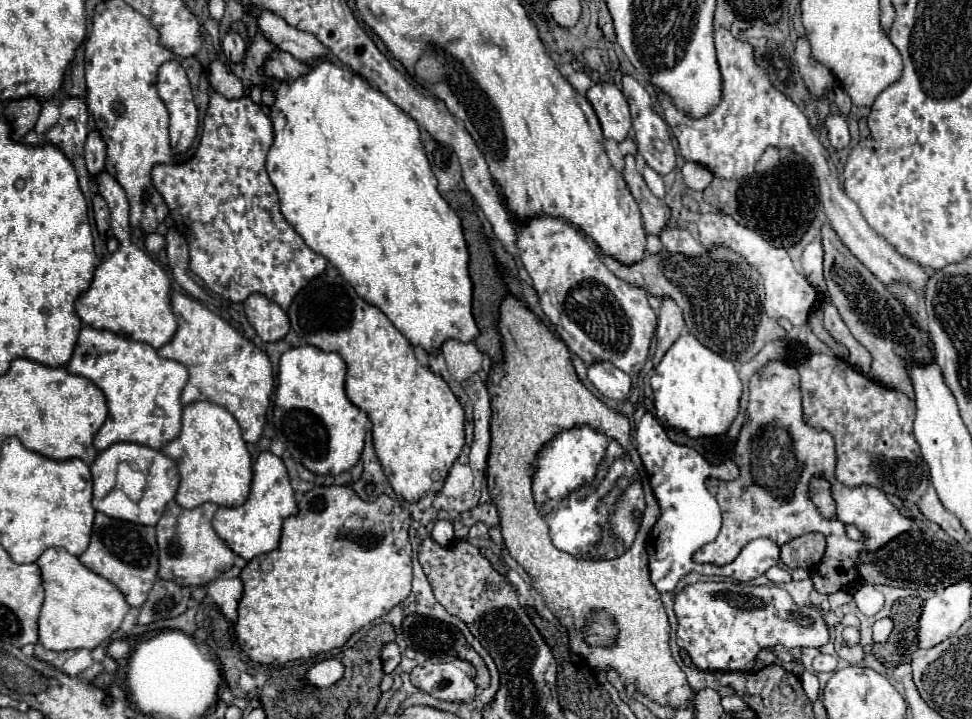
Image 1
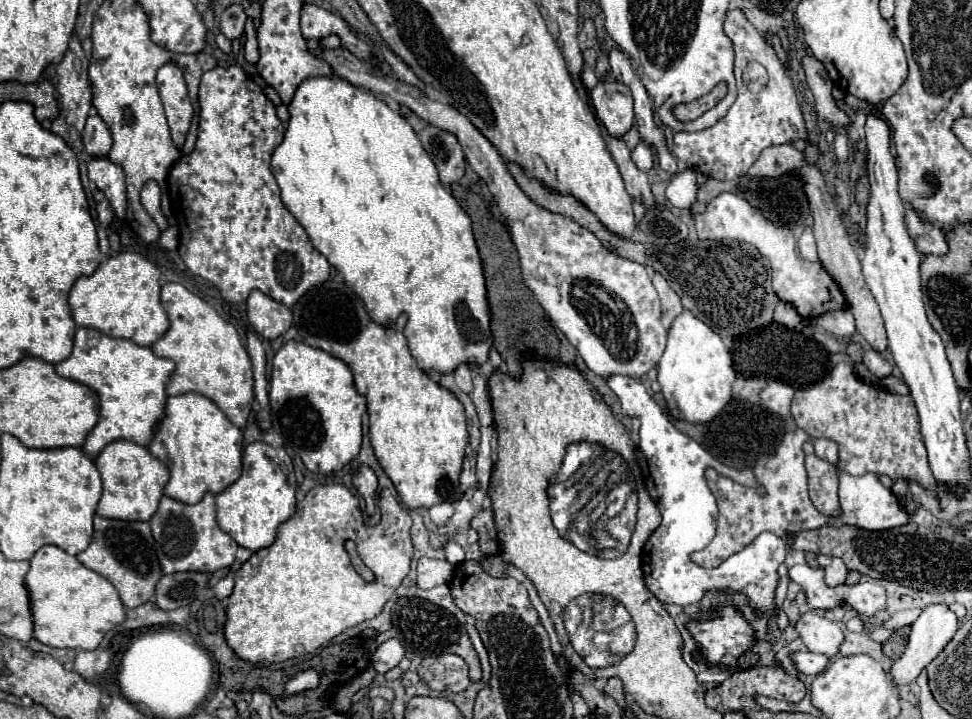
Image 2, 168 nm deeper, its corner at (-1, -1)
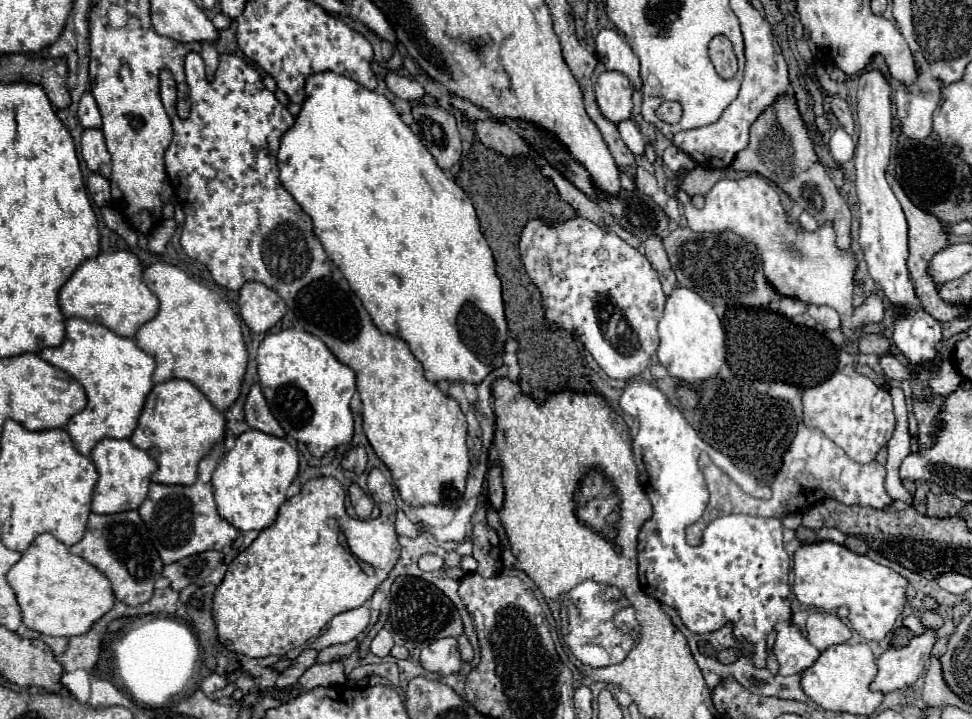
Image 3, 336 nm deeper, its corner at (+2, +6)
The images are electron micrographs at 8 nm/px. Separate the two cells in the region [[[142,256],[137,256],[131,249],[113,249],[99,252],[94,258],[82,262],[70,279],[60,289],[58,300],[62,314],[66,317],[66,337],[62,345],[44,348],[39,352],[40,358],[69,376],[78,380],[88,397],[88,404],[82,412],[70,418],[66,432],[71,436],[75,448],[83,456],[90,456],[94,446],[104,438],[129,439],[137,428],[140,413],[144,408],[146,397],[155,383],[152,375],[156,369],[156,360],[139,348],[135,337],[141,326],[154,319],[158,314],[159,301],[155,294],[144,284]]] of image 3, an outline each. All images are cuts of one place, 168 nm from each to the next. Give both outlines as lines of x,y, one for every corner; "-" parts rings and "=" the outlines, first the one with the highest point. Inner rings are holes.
113,249
110,252
99,252
94,258
82,262
60,289
58,300
62,314
66,319
76,317
96,321
120,336
135,339
141,326
154,319
160,308
158,298
144,284
143,275
147,264
142,264
142,259
142,256
137,256
131,249
=
73,317
66,320
66,337
62,345
55,348
44,348
39,355
48,364
64,370
69,376
78,380
86,391
86,397
88,397
86,408
72,416
65,428
80,454
90,456
94,446
104,438
131,438
137,428
137,421
144,408
146,397
155,385
152,375
156,369
156,360
139,348
135,339
120,336
96,321

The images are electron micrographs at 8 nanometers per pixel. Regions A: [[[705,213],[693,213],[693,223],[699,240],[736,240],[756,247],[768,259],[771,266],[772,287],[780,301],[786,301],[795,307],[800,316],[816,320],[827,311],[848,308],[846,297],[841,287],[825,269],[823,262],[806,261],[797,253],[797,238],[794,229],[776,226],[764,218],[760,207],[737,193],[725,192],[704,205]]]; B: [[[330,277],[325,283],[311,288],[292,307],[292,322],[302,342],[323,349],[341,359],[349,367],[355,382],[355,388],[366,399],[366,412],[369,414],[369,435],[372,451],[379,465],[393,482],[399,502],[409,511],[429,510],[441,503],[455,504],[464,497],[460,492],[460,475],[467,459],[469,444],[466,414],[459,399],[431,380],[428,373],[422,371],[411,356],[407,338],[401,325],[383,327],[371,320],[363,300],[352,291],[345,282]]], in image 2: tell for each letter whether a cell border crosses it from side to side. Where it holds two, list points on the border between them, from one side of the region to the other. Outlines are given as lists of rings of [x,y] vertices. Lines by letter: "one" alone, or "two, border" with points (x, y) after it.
A: one
B: one

